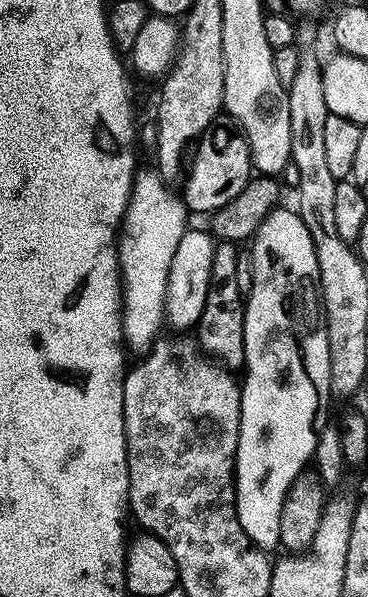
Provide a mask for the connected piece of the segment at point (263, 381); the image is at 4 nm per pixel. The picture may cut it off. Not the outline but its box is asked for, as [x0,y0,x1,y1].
[234,207,333,551]

